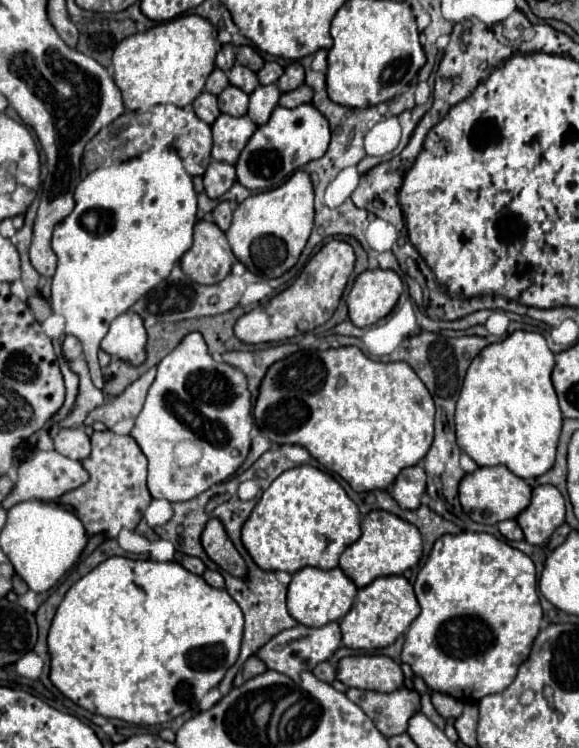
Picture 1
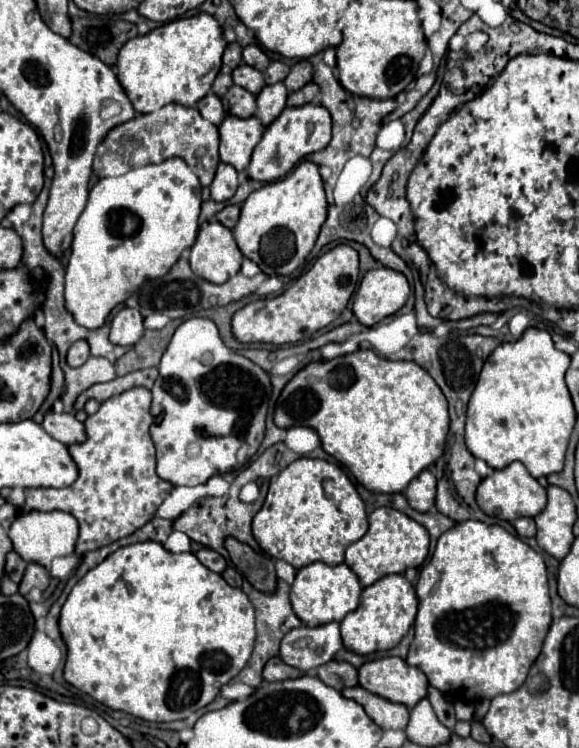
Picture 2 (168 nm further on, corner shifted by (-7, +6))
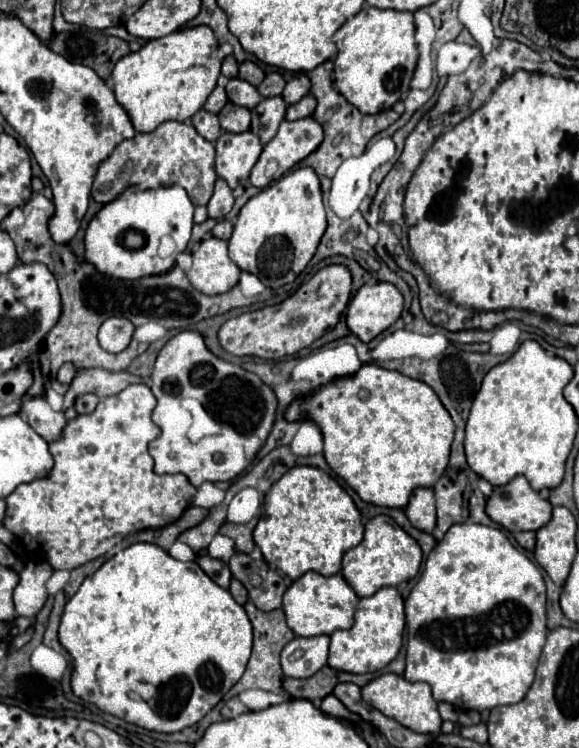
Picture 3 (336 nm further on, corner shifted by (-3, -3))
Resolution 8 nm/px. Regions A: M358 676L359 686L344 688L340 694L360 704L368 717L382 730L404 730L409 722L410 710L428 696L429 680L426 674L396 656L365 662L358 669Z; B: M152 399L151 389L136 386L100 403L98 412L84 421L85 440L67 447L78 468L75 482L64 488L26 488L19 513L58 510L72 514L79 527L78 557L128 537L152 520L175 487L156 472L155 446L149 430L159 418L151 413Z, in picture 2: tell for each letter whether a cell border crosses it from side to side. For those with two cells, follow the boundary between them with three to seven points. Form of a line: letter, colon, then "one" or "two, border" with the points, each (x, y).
A: two, border (359, 686), (390, 701), (401, 703), (410, 709)
B: one

